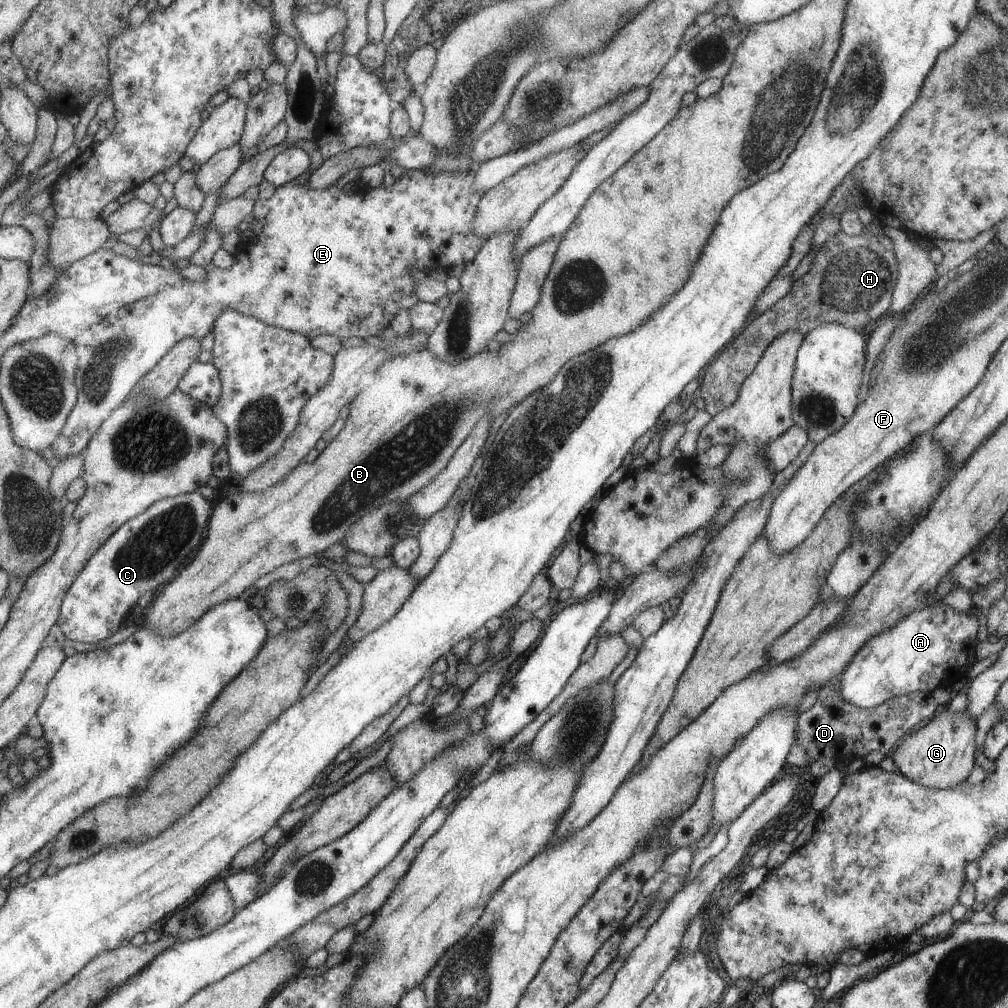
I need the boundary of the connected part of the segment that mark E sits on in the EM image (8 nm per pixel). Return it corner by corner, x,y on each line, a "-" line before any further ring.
416,169
415,171
407,170
394,184
388,188
379,186
371,188
368,192
354,192
347,194
342,188
338,188
336,184
323,189
311,189
306,183
301,184
295,181
287,182
282,186
276,187
271,198
258,199
253,208
253,215
263,222
265,230
252,244
240,246
234,254
234,264
228,269
219,269
212,262
205,266
206,278
201,281
191,281
186,279
177,285
165,285
156,294
148,295
146,298
137,300
128,307
123,307
118,311
112,311
110,315
102,319
98,324
88,327
78,338
76,348
79,351
79,372
76,384
79,385
79,403
71,412
59,438
52,444
55,455
53,463
60,460
82,454
87,448
87,444
91,442
92,435
102,426
103,422
111,415
111,412
118,408
128,397
134,394
136,383
143,378
147,372
150,372
159,362
160,359
179,343
182,339
194,337
200,342
210,332
214,330
217,319
224,311
228,309
239,312
247,317
257,318
260,322
273,327
289,330
293,333
300,333
311,339
320,335
334,335
339,339
348,338
349,336
358,336
365,339
367,336
379,335
382,330
386,330
392,322
392,318
400,312
400,310
410,310
416,303
420,302
415,295
416,281
410,272
417,268
421,271
435,269
445,269
458,267
470,263
475,256
484,248
487,240
476,232
473,221
476,220
477,208
486,192
477,191
473,187
475,182
474,170
471,172
455,173
442,171
441,173
429,173
426,169

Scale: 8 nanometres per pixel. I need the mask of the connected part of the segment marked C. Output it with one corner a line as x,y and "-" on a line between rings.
198,492
162,499
124,523
83,568
64,595
58,626
66,639
94,644
118,632
120,618
142,593
155,591
175,578
184,560
198,548
211,518
212,506

